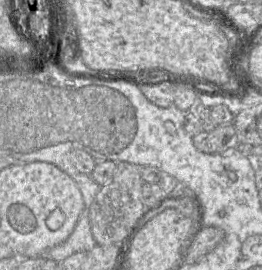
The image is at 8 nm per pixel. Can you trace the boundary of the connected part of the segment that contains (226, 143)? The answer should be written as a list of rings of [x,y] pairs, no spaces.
[[[233,123],[217,125],[212,131],[201,131],[192,137],[192,141],[197,150],[208,154],[222,153],[239,145]]]

